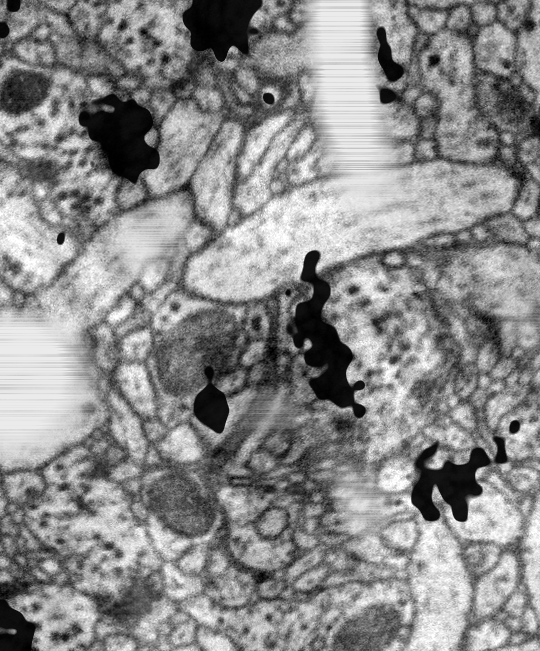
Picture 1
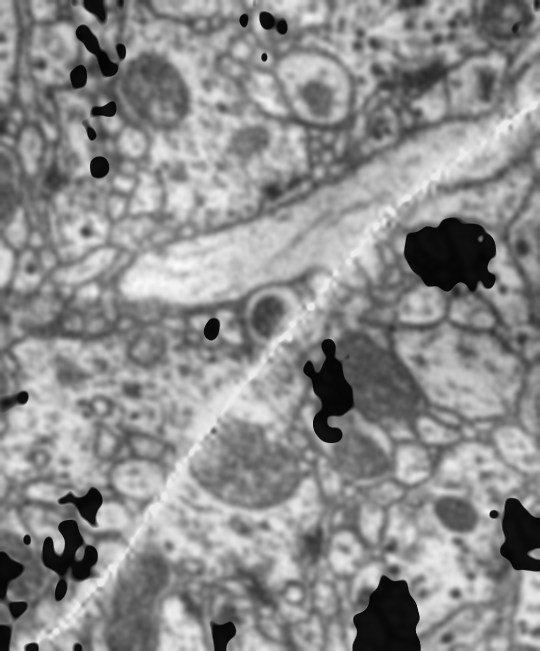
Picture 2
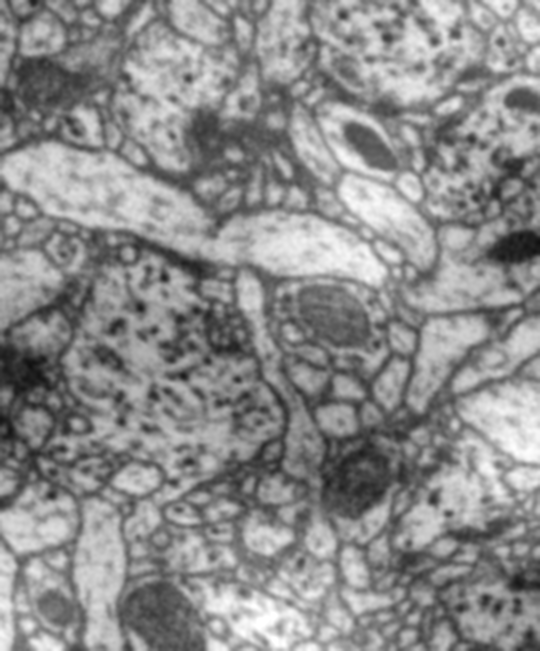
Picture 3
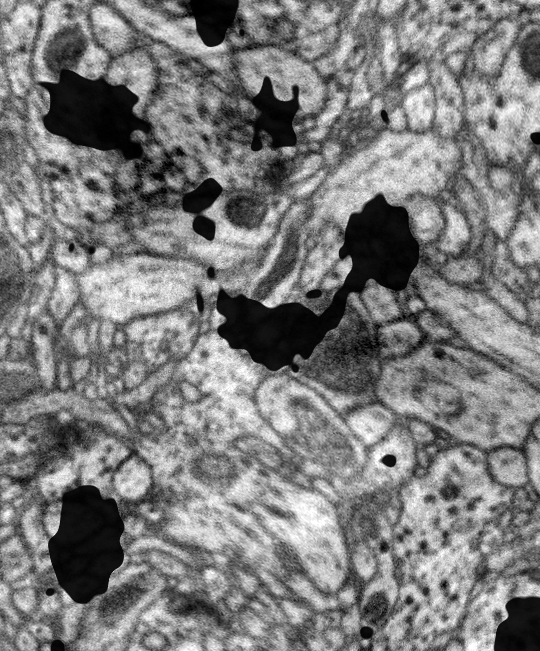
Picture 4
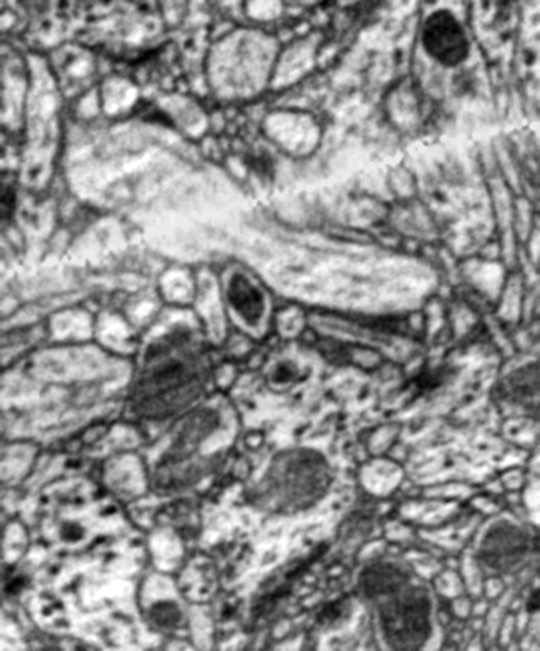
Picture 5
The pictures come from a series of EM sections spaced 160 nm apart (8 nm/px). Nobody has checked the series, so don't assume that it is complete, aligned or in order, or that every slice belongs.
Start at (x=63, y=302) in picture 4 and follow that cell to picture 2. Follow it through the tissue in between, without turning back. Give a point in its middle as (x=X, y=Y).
(x=90, y=269)

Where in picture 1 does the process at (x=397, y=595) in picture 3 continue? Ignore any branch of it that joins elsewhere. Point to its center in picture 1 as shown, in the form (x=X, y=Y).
(x=362, y=624)

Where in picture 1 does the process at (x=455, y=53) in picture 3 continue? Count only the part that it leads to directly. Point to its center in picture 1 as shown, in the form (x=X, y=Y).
(x=154, y=17)

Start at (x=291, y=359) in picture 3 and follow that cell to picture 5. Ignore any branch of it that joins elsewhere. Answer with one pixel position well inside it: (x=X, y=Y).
(x=200, y=443)

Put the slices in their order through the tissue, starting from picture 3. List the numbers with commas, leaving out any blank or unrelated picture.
3, 1, 4, 5, 2

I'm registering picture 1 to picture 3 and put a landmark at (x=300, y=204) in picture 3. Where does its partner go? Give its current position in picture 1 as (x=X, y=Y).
(x=239, y=212)

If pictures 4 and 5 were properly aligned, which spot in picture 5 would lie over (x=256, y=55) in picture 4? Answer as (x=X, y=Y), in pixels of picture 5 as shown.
(x=283, y=35)

